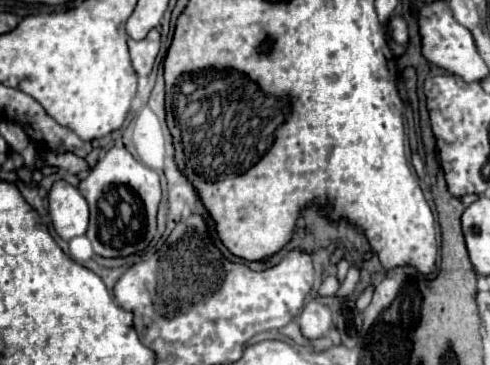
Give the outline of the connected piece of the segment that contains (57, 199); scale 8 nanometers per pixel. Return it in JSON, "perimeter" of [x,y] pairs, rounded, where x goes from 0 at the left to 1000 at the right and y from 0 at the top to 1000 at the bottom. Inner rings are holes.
{"perimeter":[[[114,496],[98,529],[98,575],[114,638],[143,660],[171,644],[180,622],[180,556],[155,512]]]}

